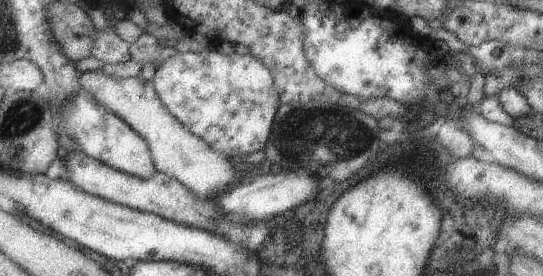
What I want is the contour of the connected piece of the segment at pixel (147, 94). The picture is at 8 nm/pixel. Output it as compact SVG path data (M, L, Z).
M86 72L84 88L88 88L88 92L92 92L92 96L96 96L100 104L104 104L116 116L120 116L132 128L132 132L136 132L146 142L156 172L170 176L194 196L214 196L222 188L226 188L234 178L238 178L234 172L234 164L228 162L228 158L212 152L212 148L202 144L202 140L192 136L186 128L178 124L174 116L170 116L170 112L164 110L154 92L152 82L142 82L138 78L112 80L100 72Z

